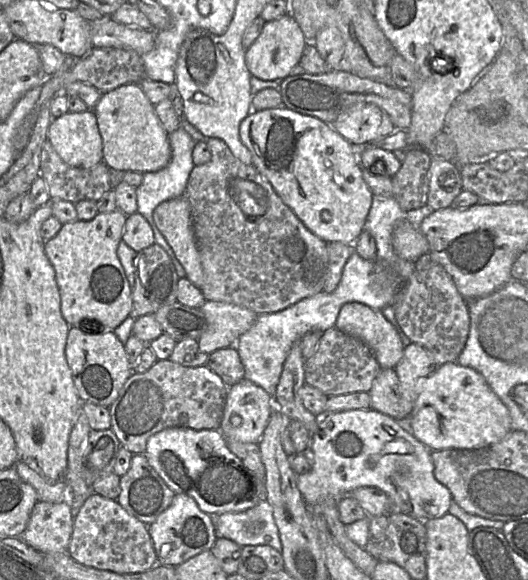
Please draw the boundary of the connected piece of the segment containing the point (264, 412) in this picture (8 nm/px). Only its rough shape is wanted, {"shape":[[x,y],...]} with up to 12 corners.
{"shape":[[246,378],[228,387],[219,428],[227,441],[258,443],[278,409]]}

